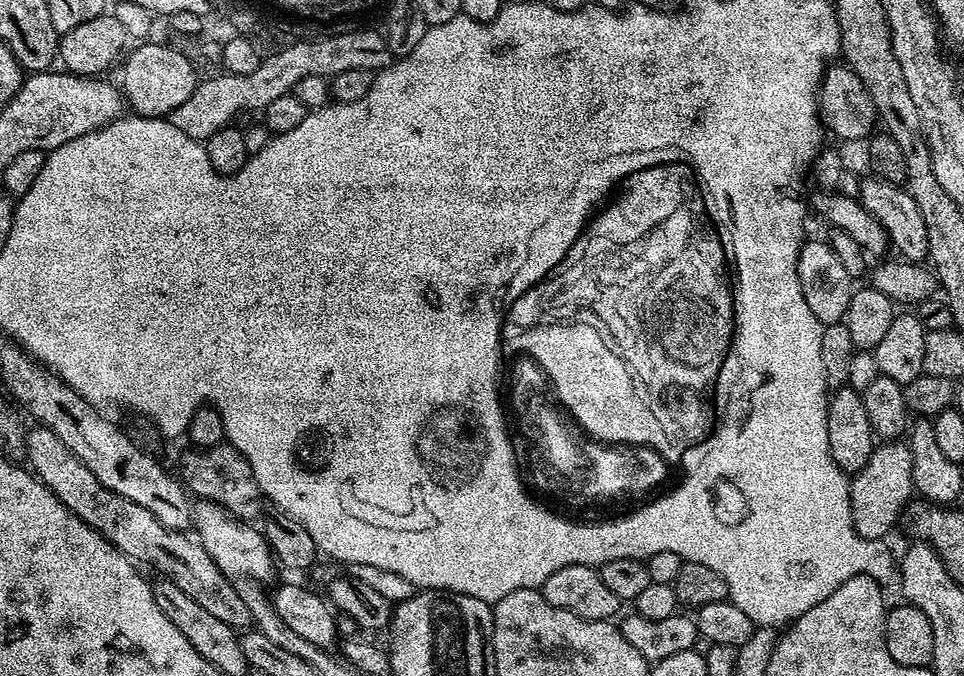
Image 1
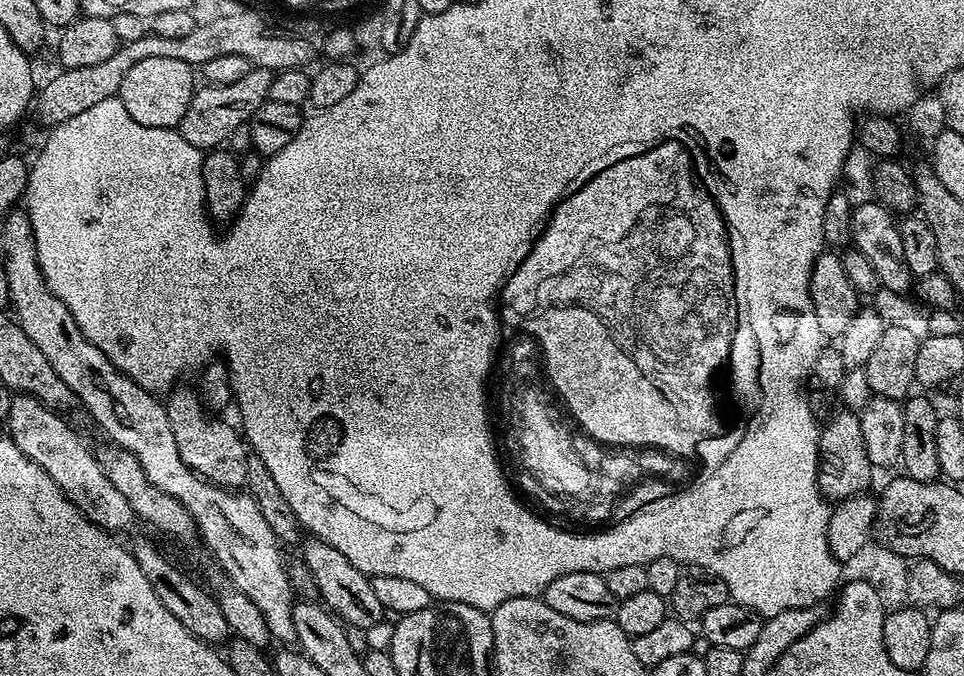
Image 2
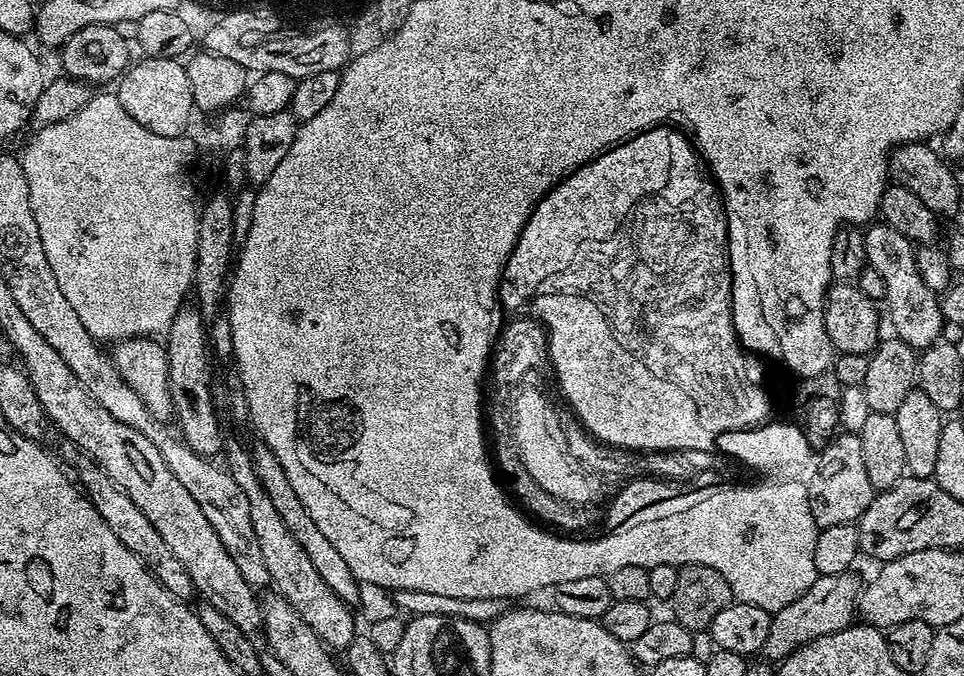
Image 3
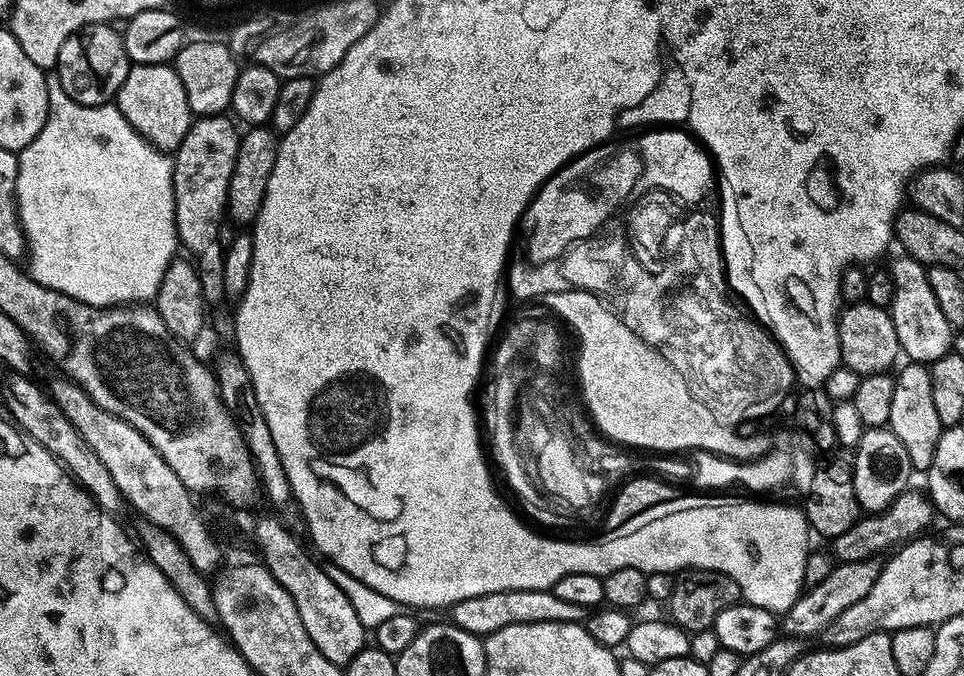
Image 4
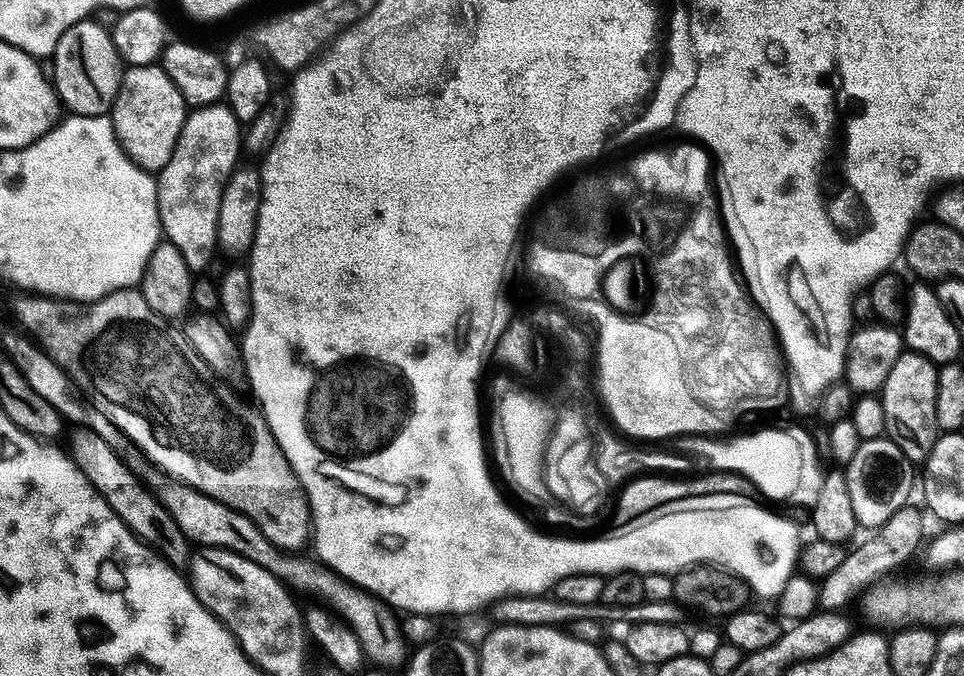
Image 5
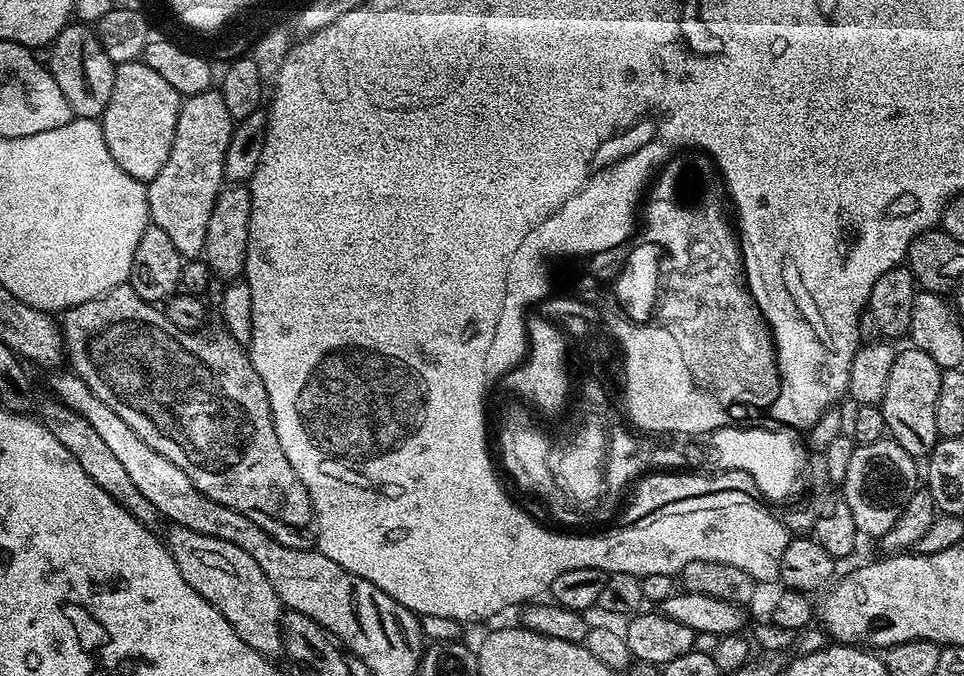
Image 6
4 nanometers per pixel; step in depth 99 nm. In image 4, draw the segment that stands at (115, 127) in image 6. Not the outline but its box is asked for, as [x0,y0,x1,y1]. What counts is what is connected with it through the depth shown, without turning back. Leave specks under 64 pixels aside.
[114,64,194,154]

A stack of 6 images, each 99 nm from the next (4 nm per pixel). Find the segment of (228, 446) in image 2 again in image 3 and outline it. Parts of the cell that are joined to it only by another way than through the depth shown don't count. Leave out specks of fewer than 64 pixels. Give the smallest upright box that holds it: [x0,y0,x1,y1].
[166,307,226,458]

